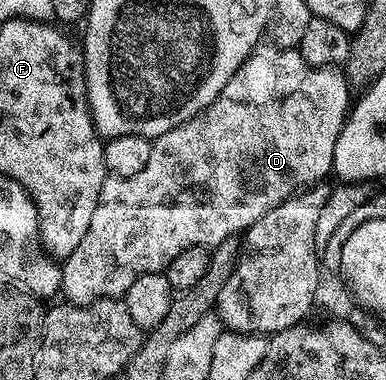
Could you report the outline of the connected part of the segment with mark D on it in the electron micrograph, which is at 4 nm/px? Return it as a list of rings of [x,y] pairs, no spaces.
[[[259,44],[236,68],[232,80],[224,84],[220,96],[206,110],[201,110],[194,118],[189,118],[182,126],[172,128],[164,132],[159,138],[153,139],[152,152],[148,155],[148,164],[136,176],[127,178],[107,177],[106,182],[100,188],[100,196],[96,204],[96,212],[92,212],[92,224],[88,224],[88,232],[84,232],[84,240],[76,244],[76,248],[61,263],[62,267],[62,288],[61,297],[69,305],[87,306],[88,303],[94,302],[98,298],[122,298],[132,284],[145,274],[156,274],[165,271],[166,265],[184,248],[193,246],[205,246],[213,248],[219,246],[224,240],[241,235],[250,229],[256,220],[260,220],[272,208],[276,208],[281,202],[288,198],[293,198],[303,188],[309,188],[315,184],[321,183],[322,178],[328,175],[334,169],[334,153],[336,152],[336,140],[340,136],[342,126],[346,123],[348,111],[352,106],[352,87],[346,80],[346,75],[341,69],[327,68],[325,66],[309,66],[300,55],[297,49],[283,48],[277,44]]]

